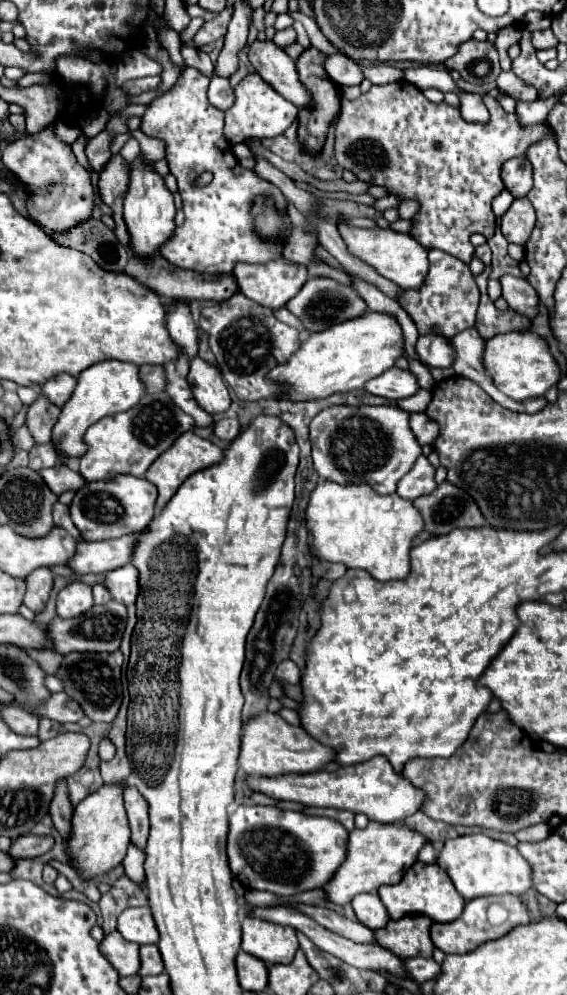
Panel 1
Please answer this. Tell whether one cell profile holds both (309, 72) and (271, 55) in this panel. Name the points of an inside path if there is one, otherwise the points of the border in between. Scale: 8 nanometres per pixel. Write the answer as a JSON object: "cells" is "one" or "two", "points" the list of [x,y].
{"cells":"two","points":[[295,60],[300,81],[303,83],[303,86],[307,87],[307,92],[310,92],[311,98],[313,98],[311,106],[299,110]]}

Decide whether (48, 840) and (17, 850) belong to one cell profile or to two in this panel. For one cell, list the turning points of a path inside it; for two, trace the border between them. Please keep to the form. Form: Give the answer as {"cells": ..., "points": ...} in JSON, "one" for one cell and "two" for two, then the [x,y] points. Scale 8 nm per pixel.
{"cells":"one","points":[[34,851]]}

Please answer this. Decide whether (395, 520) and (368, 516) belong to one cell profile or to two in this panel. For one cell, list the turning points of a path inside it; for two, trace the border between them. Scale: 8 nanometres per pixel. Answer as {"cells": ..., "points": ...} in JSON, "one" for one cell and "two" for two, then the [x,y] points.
{"cells":"one","points":[[382,520]]}

